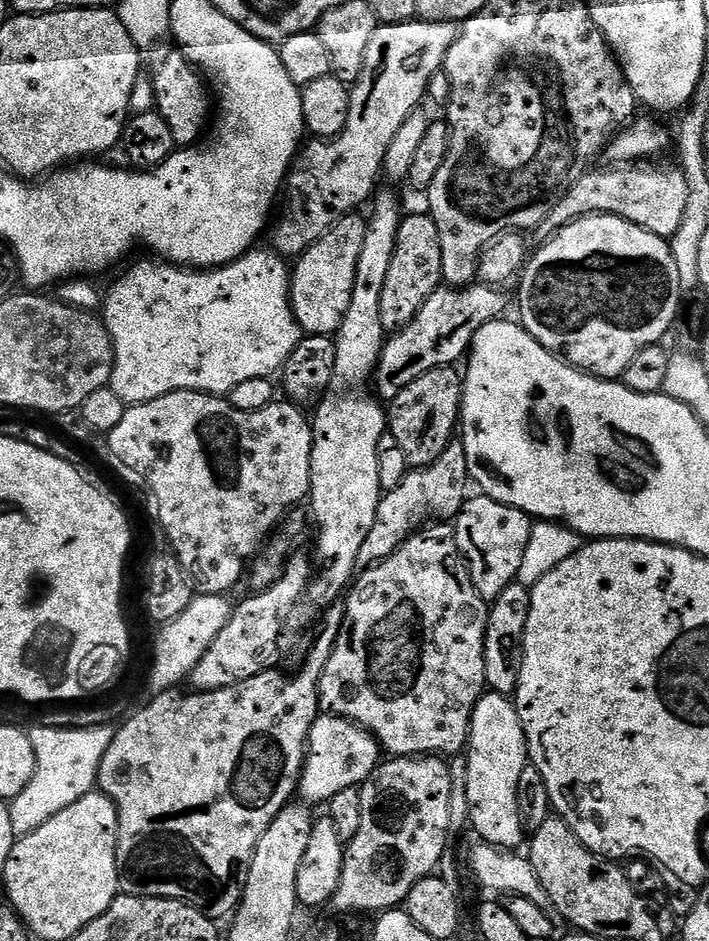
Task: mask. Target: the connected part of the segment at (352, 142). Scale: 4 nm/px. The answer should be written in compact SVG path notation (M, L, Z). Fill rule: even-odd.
M419 18L408 20L404 24L380 24L374 30L374 38L370 38L370 46L366 46L366 62L362 62L362 74L350 91L350 114L348 124L339 136L331 138L312 138L301 147L297 157L288 170L286 196L288 192L288 209L280 221L271 225L271 247L285 258L298 258L307 248L314 246L344 216L351 216L357 211L359 204L367 205L377 191L376 179L381 179L384 171L386 150L390 150L390 142L394 142L394 134L398 134L402 122L410 118L412 113L421 107L420 99L428 92L428 83L437 75L441 75L444 59L450 46L456 41L458 28L446 22L430 22Z

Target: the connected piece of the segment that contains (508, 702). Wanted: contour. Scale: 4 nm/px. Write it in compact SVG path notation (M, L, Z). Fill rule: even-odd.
M489 691L472 707L467 756L464 796L468 799L468 816L472 819L473 830L485 844L492 844L495 848L519 849L525 843L526 829L517 812L518 778L530 761L522 722L516 713L515 703L509 697Z

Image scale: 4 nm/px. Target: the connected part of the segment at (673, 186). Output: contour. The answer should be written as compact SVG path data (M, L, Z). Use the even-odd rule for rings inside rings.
M637 162L634 164L612 164L608 168L593 167L584 173L574 186L546 214L546 218L534 229L537 241L543 242L556 235L561 228L573 224L583 216L617 216L634 226L642 226L642 230L650 230L650 234L658 234L670 238L682 226L682 218L686 214L686 198L690 198L688 183L684 172L678 166L667 168L656 165L656 162Z

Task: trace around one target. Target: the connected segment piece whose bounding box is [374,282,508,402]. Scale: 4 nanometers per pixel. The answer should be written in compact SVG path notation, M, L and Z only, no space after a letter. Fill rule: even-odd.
M473 282L464 287L441 286L418 310L418 314L405 328L389 335L376 364L374 373L375 395L390 402L402 389L410 386L422 374L435 368L456 366L465 359L472 347L472 339L492 320L499 320L508 308L508 296L496 286Z

